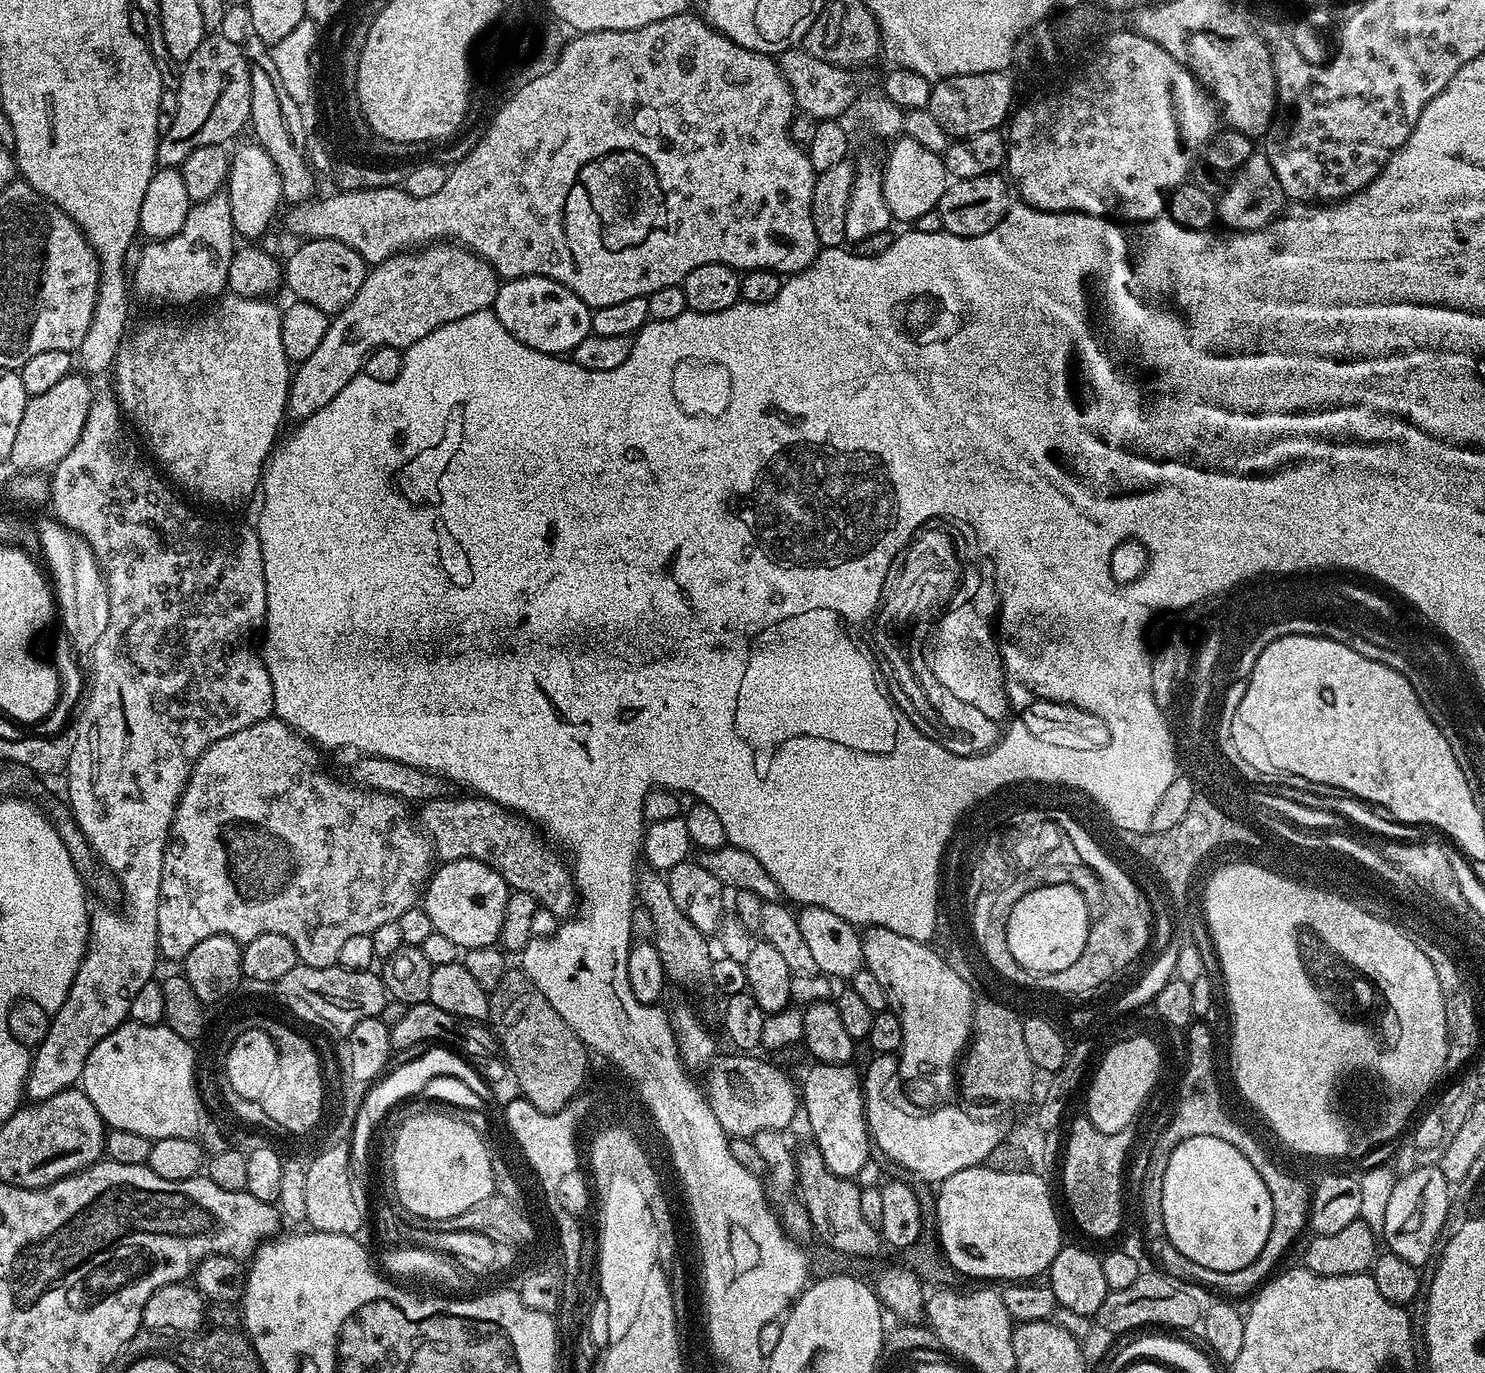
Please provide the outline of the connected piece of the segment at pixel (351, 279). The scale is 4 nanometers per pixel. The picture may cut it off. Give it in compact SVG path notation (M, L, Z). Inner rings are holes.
M304 240L301 245L282 264L282 280L286 288L288 284L293 297L329 314L350 306L358 290L362 290L362 282L370 271L369 265L354 249L337 240Z

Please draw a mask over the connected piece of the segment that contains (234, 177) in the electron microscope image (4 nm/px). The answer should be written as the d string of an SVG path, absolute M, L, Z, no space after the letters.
M249 142L233 151L228 165L228 183L226 195L230 202L230 218L232 231L241 241L256 242L260 235L272 224L276 216L276 207L282 204L282 178L278 174L278 166L274 166L274 158L266 154L262 145Z

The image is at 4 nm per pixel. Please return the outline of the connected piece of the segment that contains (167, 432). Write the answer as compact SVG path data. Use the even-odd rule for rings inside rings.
M224 294L215 301L212 313L204 312L201 316L192 316L181 326L172 316L156 316L145 324L140 324L125 335L116 355L114 373L116 372L116 388L114 395L120 401L120 411L129 421L136 423L138 431L144 435L146 443L152 447L154 455L160 459L159 467L169 477L173 476L182 487L196 496L201 496L208 504L240 504L253 495L257 495L264 466L277 447L276 435L280 432L280 423L286 420L288 406L288 391L290 383L290 361L286 350L282 350L282 315L281 309L272 305L268 298L246 298Z

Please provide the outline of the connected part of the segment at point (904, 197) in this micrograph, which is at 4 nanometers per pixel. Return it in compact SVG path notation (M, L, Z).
M901 135L893 139L891 144L892 149L889 150L888 157L882 160L884 173L882 190L886 198L886 206L890 210L893 221L914 222L922 218L922 214L933 211L939 205L942 194L948 189L950 177L944 169L941 154L932 153L913 138Z

